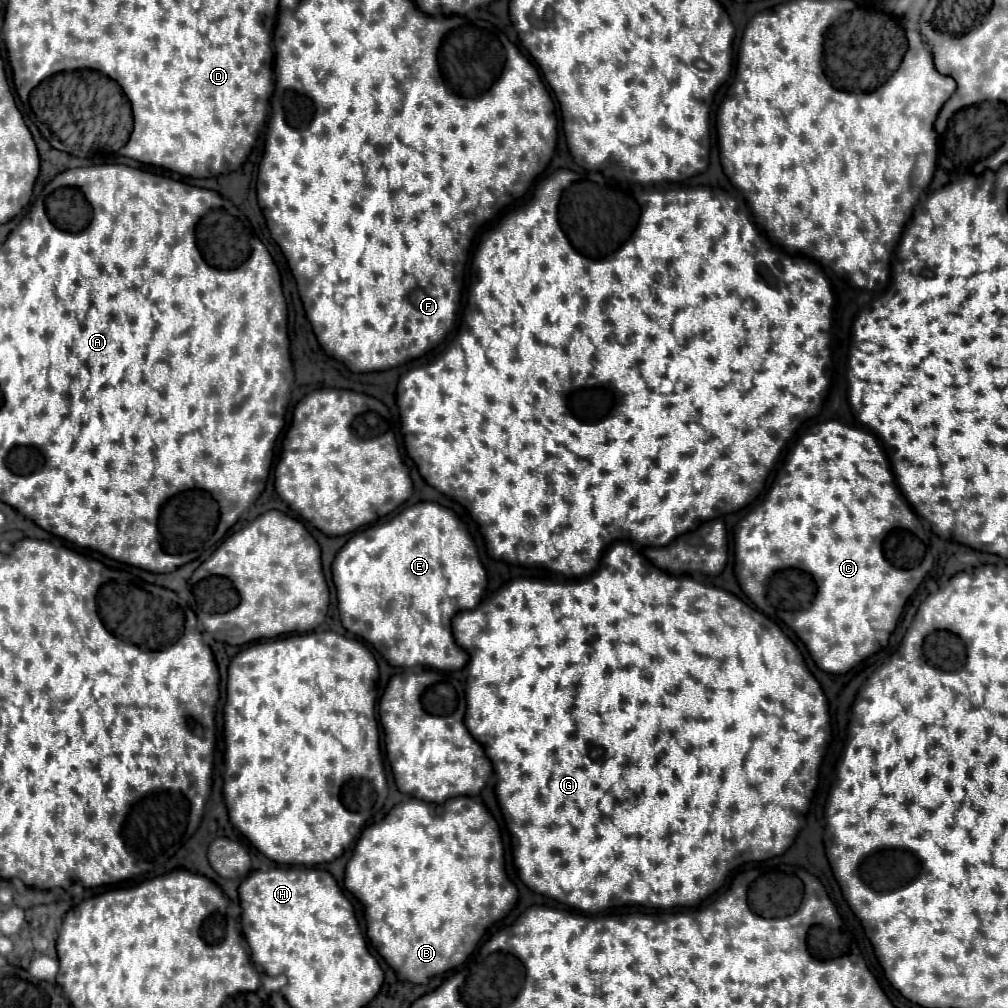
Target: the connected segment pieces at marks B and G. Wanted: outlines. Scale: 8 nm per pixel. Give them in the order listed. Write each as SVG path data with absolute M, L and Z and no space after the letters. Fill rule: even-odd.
M453 797L443 803L425 803L419 799L411 799L407 803L401 803L393 807L379 823L373 823L363 829L363 835L359 837L353 857L349 859L345 867L345 887L355 895L355 899L363 905L365 923L367 923L367 939L371 947L385 959L385 963L397 973L399 981L425 985L431 977L445 973L449 969L455 969L465 963L465 959L475 951L479 939L491 927L495 921L499 921L507 911L511 911L511 905L517 901L517 887L509 883L505 869L503 869L503 843L501 843L501 831L497 821L489 815L483 803L471 799L471 797Z
M617 543L605 555L603 569L587 579L573 579L573 581L557 583L557 581L549 581L549 579L537 581L537 579L518 578L508 583L494 597L482 600L477 609L461 611L451 621L453 637L455 637L457 645L463 651L467 651L467 655L469 655L469 665L467 665L469 677L467 677L467 693L465 693L465 699L467 699L465 725L467 725L469 733L473 735L473 739L485 749L487 757L491 759L491 763L495 767L495 775L499 779L497 789L495 789L497 801L499 801L501 813L507 821L507 831L511 835L513 863L515 863L517 875L529 889L533 889L541 895L547 895L559 903L565 903L569 907L589 911L589 913L601 913L605 909L621 907L621 905L647 905L647 907L665 907L665 909L669 909L669 907L697 907L725 883L725 877L733 871L733 867L737 863L743 863L743 853L745 853L745 863L763 861L763 859L783 855L792 845L795 835L799 831L799 819L797 819L795 811L806 811L815 793L819 763L821 763L823 749L825 749L825 743L829 737L827 699L825 699L819 683L815 681L815 677L805 667L805 661L803 661L801 653L797 651L795 643L771 619L767 619L759 611L751 609L747 603L743 603L741 599L737 599L735 595L731 595L727 591L697 583L693 577L687 577L687 575L681 575L681 577L667 575L665 571L657 569L655 565L645 565L645 563L649 563L649 561L645 557L641 557L637 551L633 551L627 543Z

